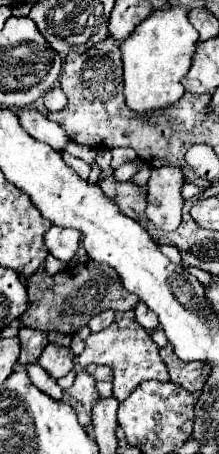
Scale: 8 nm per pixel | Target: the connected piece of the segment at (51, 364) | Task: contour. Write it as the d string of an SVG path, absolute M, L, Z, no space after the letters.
M48 344L38 358L38 364L52 376L52 378L62 378L74 368L74 354L70 348L58 346L58 344Z

